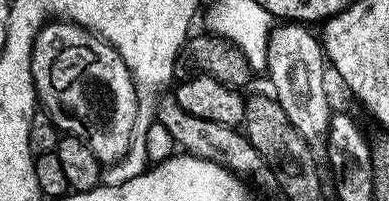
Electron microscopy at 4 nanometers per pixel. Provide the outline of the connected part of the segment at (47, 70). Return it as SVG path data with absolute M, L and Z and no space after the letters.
M50 21L39 30L34 43L32 78L43 109L59 131L82 137L104 166L115 165L128 153L138 117L137 85L119 52L102 37L70 21Z

